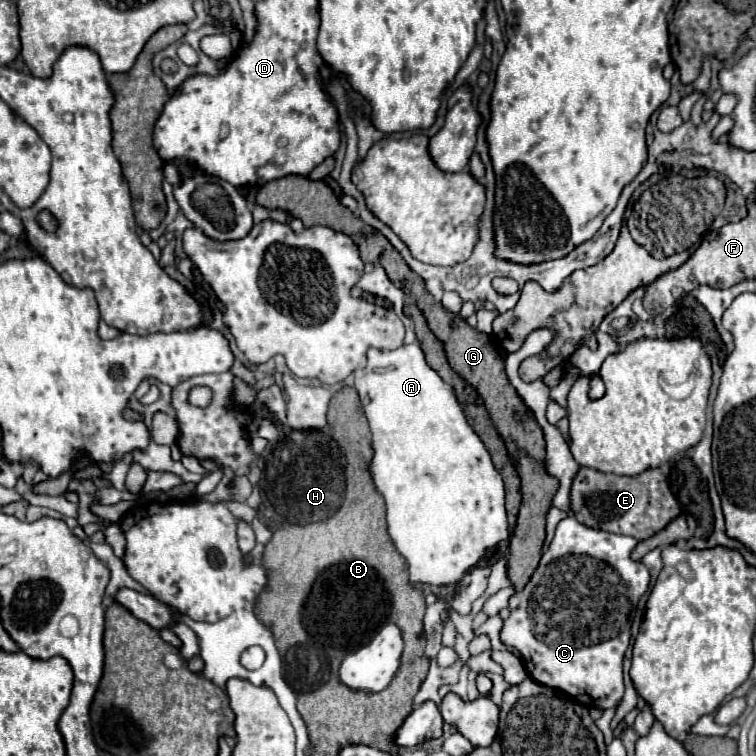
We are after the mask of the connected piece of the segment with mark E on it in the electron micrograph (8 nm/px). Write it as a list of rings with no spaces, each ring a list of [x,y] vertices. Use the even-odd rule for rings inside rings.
[[[582,467],[572,485],[572,511],[576,519],[588,527],[630,535],[642,541],[662,531],[674,517],[678,517],[680,505],[670,491],[666,475],[660,467],[648,469],[636,477],[602,473]]]

